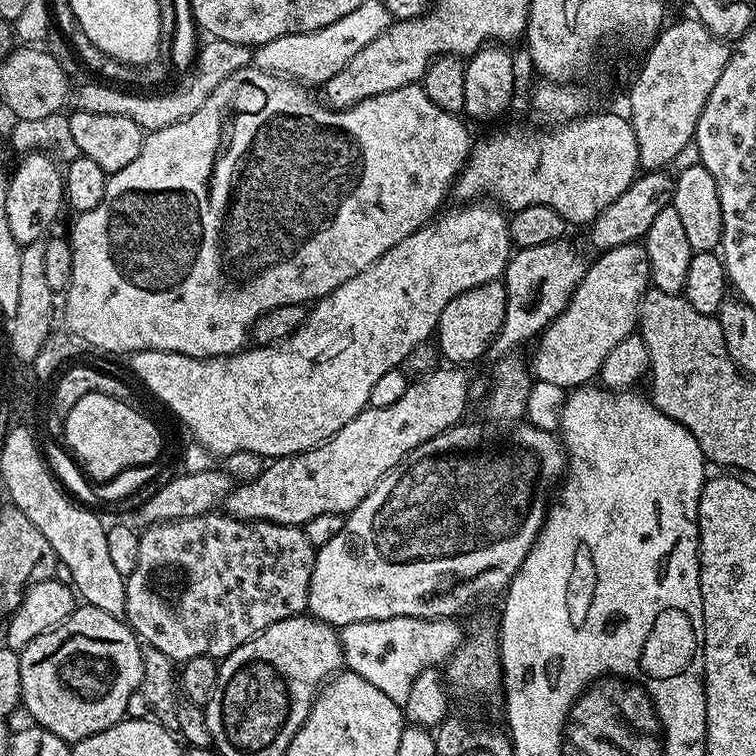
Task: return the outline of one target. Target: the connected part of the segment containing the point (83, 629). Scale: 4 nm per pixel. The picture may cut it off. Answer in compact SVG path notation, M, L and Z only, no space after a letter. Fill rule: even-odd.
M77 606L70 614L70 618L66 618L66 622L62 622L56 628L51 628L45 632L37 632L25 643L24 647L19 649L20 653L20 677L22 678L22 686L20 687L20 699L22 701L23 711L28 711L32 715L31 719L40 727L50 730L50 734L58 734L58 738L69 742L85 740L94 734L98 734L102 730L106 730L110 726L114 726L119 720L125 719L128 703L130 702L130 694L134 694L134 690L138 686L138 682L142 682L142 654L140 649L141 641L135 632L121 617L106 614L106 610L98 610L97 608L89 608L87 606Z

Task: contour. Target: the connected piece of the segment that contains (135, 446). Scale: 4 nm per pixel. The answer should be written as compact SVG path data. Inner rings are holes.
M86 394L64 418L63 443L92 482L107 481L124 470L161 459L164 440L159 426L146 413L130 405L128 400L110 398L106 394Z

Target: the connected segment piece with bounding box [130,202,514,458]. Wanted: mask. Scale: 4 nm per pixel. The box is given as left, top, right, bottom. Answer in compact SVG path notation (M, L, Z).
M468 202L456 207L460 208L445 211L414 234L402 238L402 242L386 250L374 266L362 270L362 274L350 278L350 282L342 282L338 290L315 301L302 326L285 340L248 346L233 356L216 356L212 360L162 350L142 350L131 353L133 374L162 403L168 404L169 410L192 431L191 439L213 457L253 452L265 458L279 458L296 456L324 444L368 407L370 390L378 383L378 378L400 368L406 354L435 333L442 310L446 310L453 298L466 294L466 290L474 290L474 286L503 277L508 257L514 251L508 229L509 217L492 202Z

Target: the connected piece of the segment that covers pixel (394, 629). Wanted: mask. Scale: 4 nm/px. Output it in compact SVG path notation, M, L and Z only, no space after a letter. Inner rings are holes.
M382 618L381 620L367 620L366 622L350 622L350 626L339 629L340 645L344 651L344 663L347 671L358 674L358 678L366 678L370 686L382 690L390 702L404 705L410 695L410 686L414 686L414 678L424 668L440 666L449 660L458 650L461 641L466 636L465 630L460 629L457 619L451 620L423 620L422 618Z

